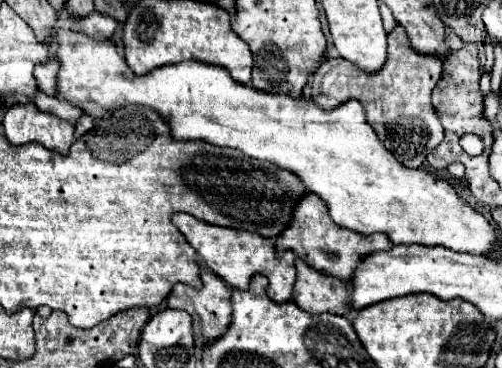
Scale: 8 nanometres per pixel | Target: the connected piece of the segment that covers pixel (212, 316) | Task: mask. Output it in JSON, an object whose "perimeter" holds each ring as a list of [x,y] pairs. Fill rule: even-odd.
{"perimeter":[[[201,269],[201,279],[203,279],[203,289],[193,289],[187,285],[175,285],[171,295],[167,297],[167,307],[169,309],[181,309],[187,311],[193,317],[193,339],[195,339],[195,347],[197,349],[205,349],[207,345],[215,343],[217,337],[225,335],[225,331],[229,329],[231,323],[231,289],[229,285],[225,285],[225,281],[221,281],[221,277],[217,277],[215,273],[209,273],[209,269]]]}

